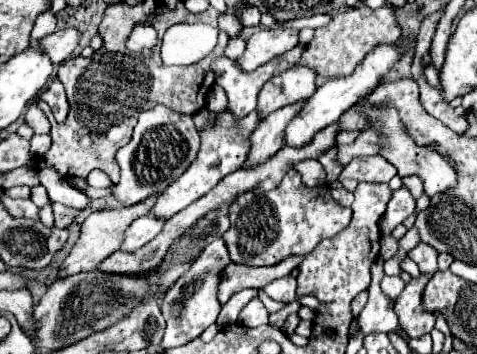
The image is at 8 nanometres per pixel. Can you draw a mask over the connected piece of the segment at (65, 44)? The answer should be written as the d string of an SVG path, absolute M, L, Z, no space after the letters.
M65 28L45 36L43 40L39 40L39 44L49 54L53 64L61 64L71 58L73 50L79 46L79 40L81 40L81 32L77 28Z

